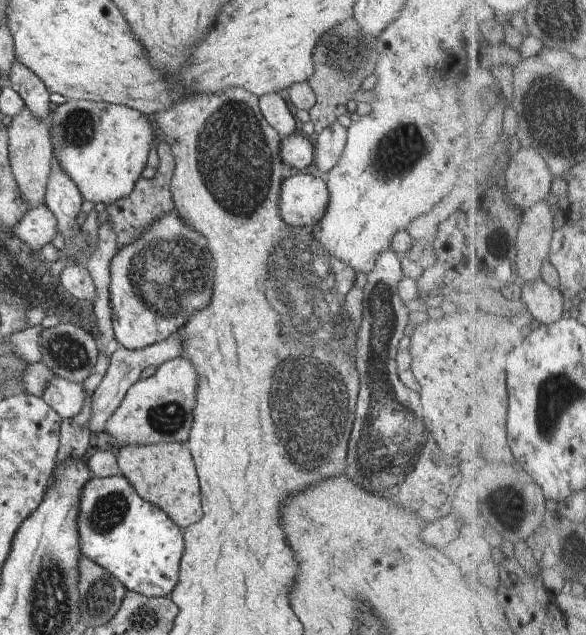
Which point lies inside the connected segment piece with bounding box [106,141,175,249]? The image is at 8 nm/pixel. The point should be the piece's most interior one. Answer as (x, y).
(130, 216)

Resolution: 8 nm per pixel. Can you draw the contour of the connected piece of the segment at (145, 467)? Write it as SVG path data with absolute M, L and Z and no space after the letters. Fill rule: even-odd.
M186 443L123 445L117 463L120 474L134 487L138 496L161 508L181 529L202 518L198 476Z

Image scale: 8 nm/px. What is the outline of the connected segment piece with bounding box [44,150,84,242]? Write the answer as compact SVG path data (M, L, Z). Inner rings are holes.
M53 150L53 160L51 161L51 171L47 180L44 203L57 218L57 230L58 232L62 232L65 242L71 239L74 233L78 232L76 227L76 216L78 216L81 210L83 200L84 198L76 184L74 184L74 181L71 179L71 176L68 176L68 173L64 172L57 158L54 157Z

